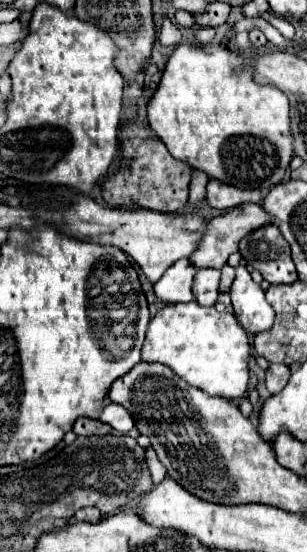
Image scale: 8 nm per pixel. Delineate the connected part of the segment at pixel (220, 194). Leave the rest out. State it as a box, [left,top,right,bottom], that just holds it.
[206,179,262,209]

